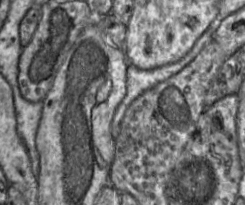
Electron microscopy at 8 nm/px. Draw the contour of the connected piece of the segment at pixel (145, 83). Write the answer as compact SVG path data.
M221 17L216 18L212 25L196 41L192 49L182 59L174 63L150 70L142 70L131 64L128 65L126 72L126 95L117 107L111 121L111 133L114 140L119 135L121 122L131 103L148 89L169 79L190 64L203 47L213 40L213 35L222 19Z

